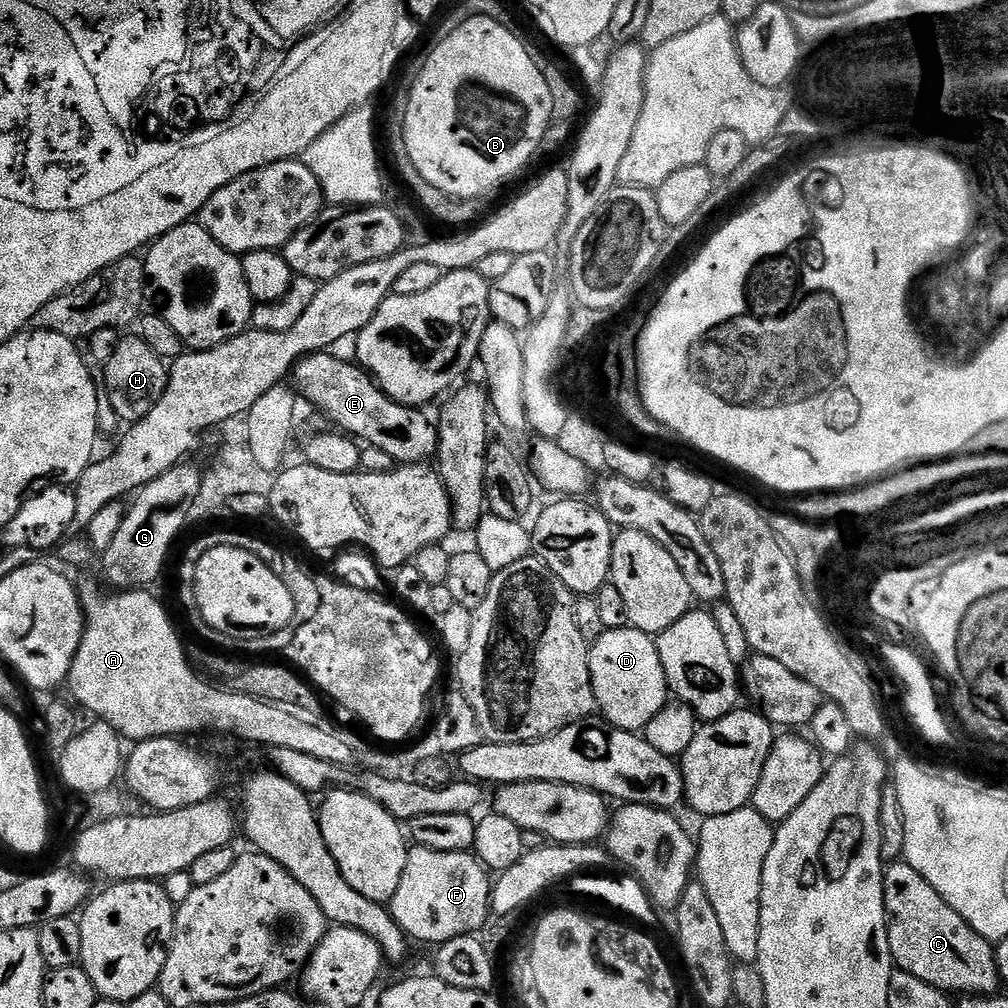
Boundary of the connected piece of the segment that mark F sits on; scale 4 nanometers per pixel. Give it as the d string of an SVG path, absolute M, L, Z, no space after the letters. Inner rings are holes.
M413 847L406 858L406 870L398 890L390 901L392 917L402 926L402 930L413 941L439 946L459 936L479 933L480 927L490 920L493 881L483 864L472 852L439 852L429 848Z

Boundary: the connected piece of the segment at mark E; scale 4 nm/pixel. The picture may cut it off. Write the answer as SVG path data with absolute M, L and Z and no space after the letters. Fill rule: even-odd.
M325 350L298 361L290 373L295 391L301 397L304 395L318 411L325 412L341 433L384 450L397 465L427 465L435 461L440 450L440 429L434 426L433 421L432 424L428 421L424 413L427 411L396 403L359 363L351 359L339 360L332 355L336 354Z

